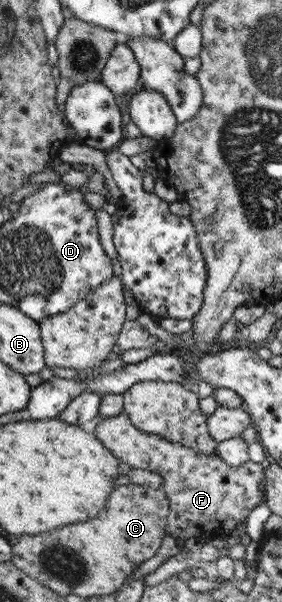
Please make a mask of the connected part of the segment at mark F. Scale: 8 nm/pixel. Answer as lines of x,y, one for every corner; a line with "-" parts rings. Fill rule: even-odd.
123,412
110,418
98,418
92,434
124,466
147,470
162,478
159,489
169,502
166,535
174,538
180,549
188,538
196,538
201,543
208,538
226,538
265,499
260,491
263,478
260,463
248,460
238,467
230,467
216,454
205,455
154,434
143,433

